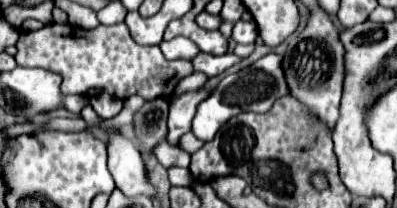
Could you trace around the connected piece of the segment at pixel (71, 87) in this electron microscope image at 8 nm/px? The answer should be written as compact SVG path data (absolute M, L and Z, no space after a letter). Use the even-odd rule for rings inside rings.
M48 24L34 32L20 32L18 40L18 66L26 68L46 68L62 74L60 90L64 94L110 94L120 100L126 100L132 94L138 94L146 100L160 96L172 96L176 84L192 74L192 64L188 60L164 60L158 46L140 46L132 40L126 24L98 26L94 30L80 30L76 26ZM60 28L60 30L54 30Z

